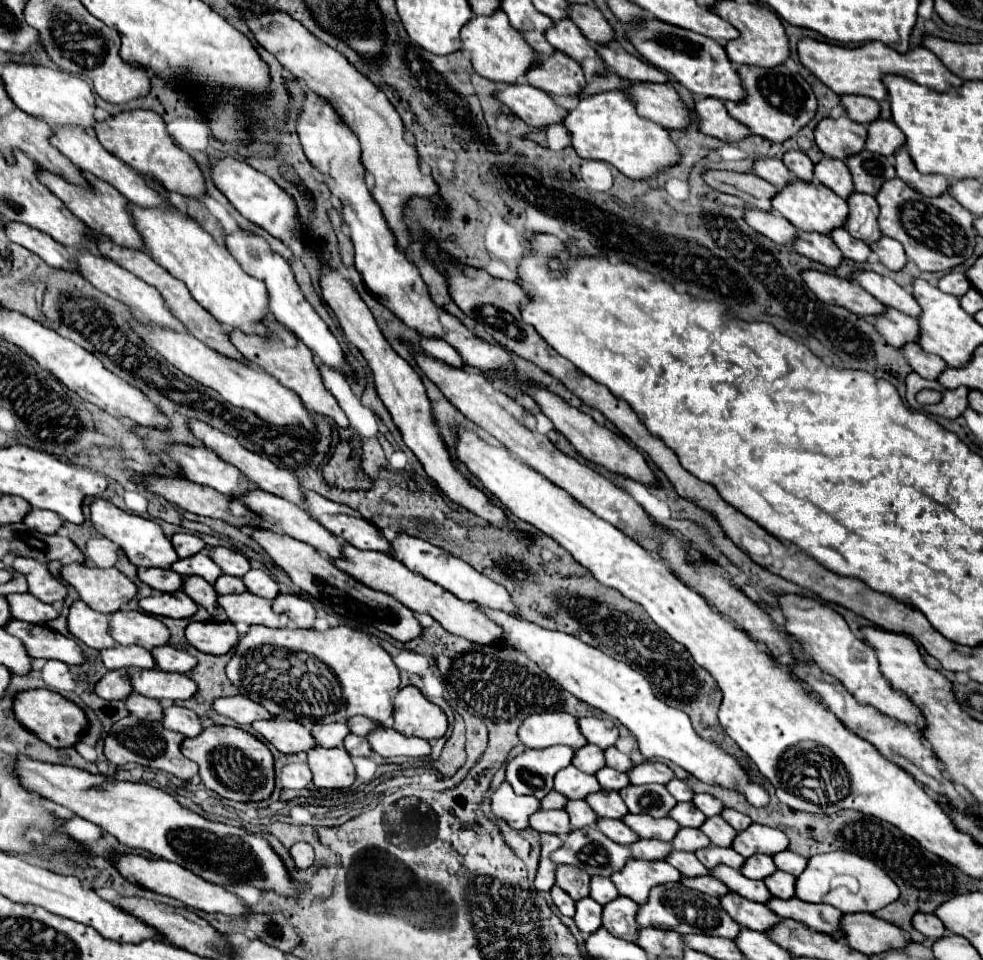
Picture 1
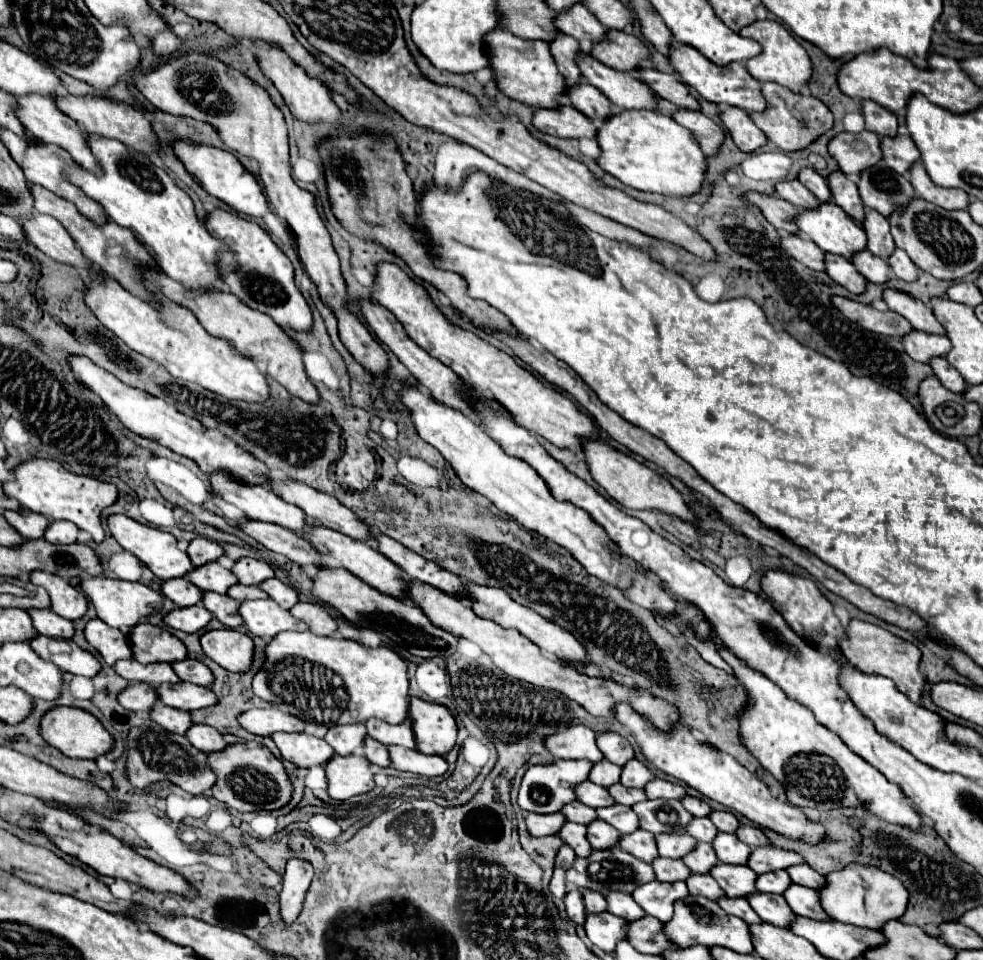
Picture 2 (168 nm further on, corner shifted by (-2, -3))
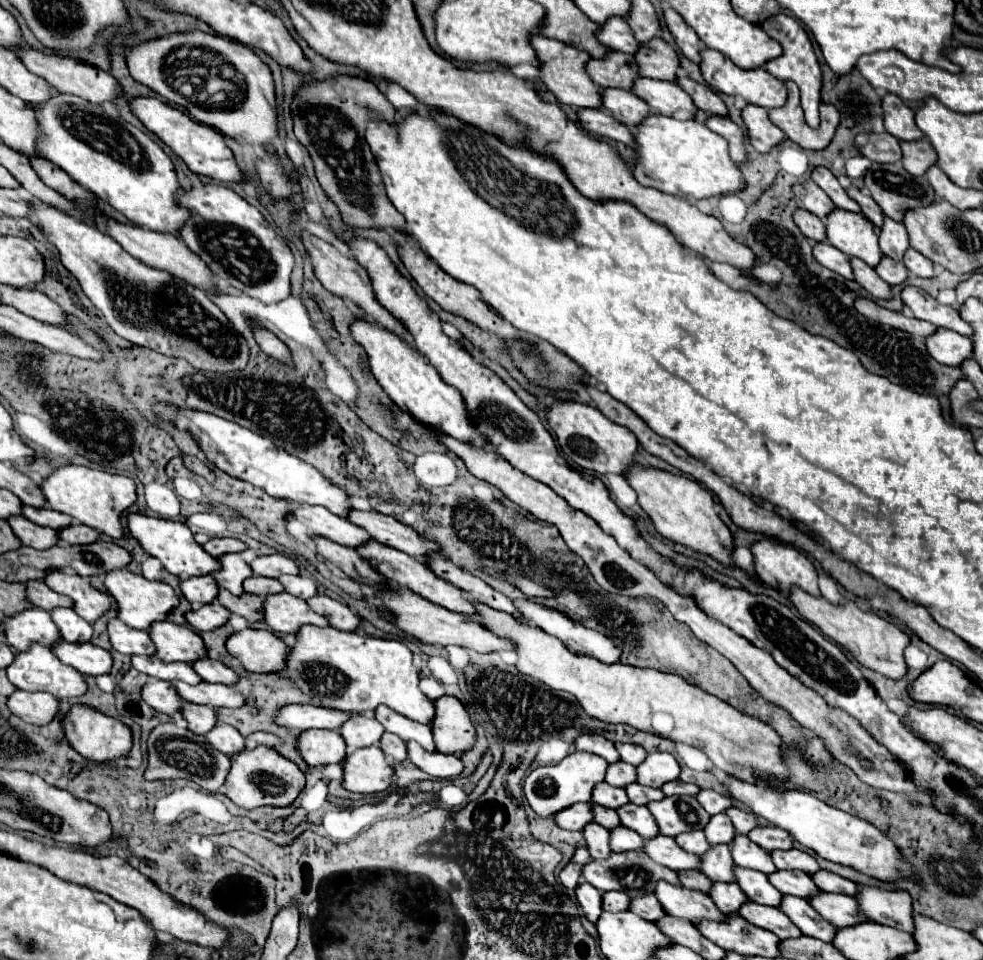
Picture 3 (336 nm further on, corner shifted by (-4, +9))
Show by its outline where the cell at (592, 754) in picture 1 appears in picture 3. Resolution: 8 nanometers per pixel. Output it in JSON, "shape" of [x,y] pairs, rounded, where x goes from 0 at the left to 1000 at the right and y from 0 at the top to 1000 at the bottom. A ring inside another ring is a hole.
{"shape":[[[628,794],[628,796],[620,796],[617,800],[617,808],[615,815],[622,819],[630,819],[636,821],[644,815],[648,815],[648,806],[646,806],[646,798],[638,796],[638,794]]]}

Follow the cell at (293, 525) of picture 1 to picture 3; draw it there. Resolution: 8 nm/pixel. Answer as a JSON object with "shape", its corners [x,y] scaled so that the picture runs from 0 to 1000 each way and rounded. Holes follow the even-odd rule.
{"shape":[[[381,563],[373,565],[373,569],[367,569],[363,571],[365,577],[369,577],[369,581],[373,581],[377,585],[377,590],[381,590],[381,594],[386,594],[386,598],[394,600],[396,606],[402,606],[406,608],[408,613],[416,613],[418,617],[430,621],[432,625],[440,627],[440,629],[447,629],[459,638],[467,638],[467,640],[475,640],[475,642],[481,642],[485,646],[485,633],[483,633],[483,627],[481,623],[477,623],[471,615],[467,615],[465,610],[461,610],[459,606],[455,606],[453,602],[447,602],[434,585],[426,583],[426,581],[418,581],[416,577],[412,575],[406,575],[406,573],[400,573],[400,571],[394,571]]]}

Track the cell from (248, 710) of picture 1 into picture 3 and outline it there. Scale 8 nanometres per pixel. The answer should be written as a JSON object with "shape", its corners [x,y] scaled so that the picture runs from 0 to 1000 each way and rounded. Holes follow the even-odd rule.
{"shape":[[[312,732],[308,734],[288,735],[282,742],[282,754],[292,756],[296,760],[316,760],[316,758],[333,758],[333,760],[345,760],[357,744],[347,742],[347,740],[337,740],[337,738],[322,738],[322,735]]]}

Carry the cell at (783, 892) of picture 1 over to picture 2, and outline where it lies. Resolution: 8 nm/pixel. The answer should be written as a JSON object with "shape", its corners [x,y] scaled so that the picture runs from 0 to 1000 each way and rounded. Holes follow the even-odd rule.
{"shape":[[[803,921],[803,927],[799,927],[797,935],[801,938],[803,946],[813,952],[813,954],[821,954],[821,956],[829,956],[829,958],[839,958],[843,956],[839,952],[839,948],[833,942],[831,929],[827,925],[819,925],[819,923],[811,923],[811,921]]]}

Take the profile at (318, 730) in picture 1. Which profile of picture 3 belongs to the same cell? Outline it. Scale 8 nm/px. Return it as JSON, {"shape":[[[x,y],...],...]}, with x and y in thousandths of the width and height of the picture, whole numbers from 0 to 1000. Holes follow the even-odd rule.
{"shape":[[[357,746],[347,758],[347,767],[351,769],[355,783],[373,777],[384,777],[390,765],[392,765],[390,756],[381,748],[371,746]]]}

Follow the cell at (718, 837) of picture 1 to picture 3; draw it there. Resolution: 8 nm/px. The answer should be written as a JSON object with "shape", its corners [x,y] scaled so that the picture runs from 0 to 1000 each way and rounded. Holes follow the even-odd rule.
{"shape":[[[756,869],[748,871],[748,875],[744,879],[744,890],[746,890],[746,896],[750,902],[772,906],[776,910],[786,910],[790,906],[788,900],[784,898],[784,890],[772,881],[768,881],[768,877],[764,877]]]}

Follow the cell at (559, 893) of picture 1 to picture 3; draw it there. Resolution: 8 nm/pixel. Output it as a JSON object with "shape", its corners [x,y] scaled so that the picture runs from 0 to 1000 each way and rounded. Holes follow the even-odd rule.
{"shape":[[[599,919],[589,921],[585,931],[587,931],[587,938],[589,938],[593,950],[595,950],[595,956],[605,963],[613,950],[613,946],[611,946],[613,944],[613,931],[609,927],[605,927],[605,923],[601,923]]]}

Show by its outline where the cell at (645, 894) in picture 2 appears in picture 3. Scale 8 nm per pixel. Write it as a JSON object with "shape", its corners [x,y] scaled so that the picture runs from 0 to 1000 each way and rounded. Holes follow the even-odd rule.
{"shape":[[[670,919],[666,933],[670,935],[677,950],[687,956],[695,956],[701,960],[713,960],[713,958],[738,960],[740,958],[740,952],[736,952],[727,944],[727,940],[723,940],[721,933],[709,927],[701,927],[697,923],[683,923],[681,919]]]}

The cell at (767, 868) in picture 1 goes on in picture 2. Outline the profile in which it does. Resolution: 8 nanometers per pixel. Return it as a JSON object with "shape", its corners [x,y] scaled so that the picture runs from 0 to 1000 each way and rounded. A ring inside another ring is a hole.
{"shape":[[[799,906],[774,910],[770,915],[770,919],[768,919],[772,929],[784,929],[784,931],[797,931],[803,921],[805,921],[805,915],[803,915],[803,910]]]}

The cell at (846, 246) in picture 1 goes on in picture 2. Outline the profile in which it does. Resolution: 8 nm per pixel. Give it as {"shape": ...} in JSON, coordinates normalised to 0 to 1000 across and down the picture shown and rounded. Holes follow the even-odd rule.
{"shape":[[[878,260],[876,265],[868,265],[868,277],[886,294],[900,296],[906,290],[906,281],[898,269],[892,269],[890,265],[884,265],[884,260]]]}

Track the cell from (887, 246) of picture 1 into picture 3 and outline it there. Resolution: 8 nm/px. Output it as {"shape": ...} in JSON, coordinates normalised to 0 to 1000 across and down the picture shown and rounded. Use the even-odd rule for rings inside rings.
{"shape":[[[925,258],[923,265],[919,267],[919,275],[923,277],[925,283],[929,283],[931,288],[937,288],[937,290],[949,290],[951,288],[951,281],[949,281],[949,273],[945,269],[941,269],[937,263]]]}

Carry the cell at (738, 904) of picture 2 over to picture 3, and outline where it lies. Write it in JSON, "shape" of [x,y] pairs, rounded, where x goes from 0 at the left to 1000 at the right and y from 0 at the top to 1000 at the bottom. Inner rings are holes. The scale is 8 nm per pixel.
{"shape":[[[760,940],[754,944],[752,948],[754,956],[758,956],[760,960],[764,960],[766,965],[778,967],[786,973],[790,973],[795,979],[801,977],[813,977],[817,975],[815,969],[801,956],[801,952],[797,952],[792,946],[784,946],[784,944],[772,944],[768,940]]]}

